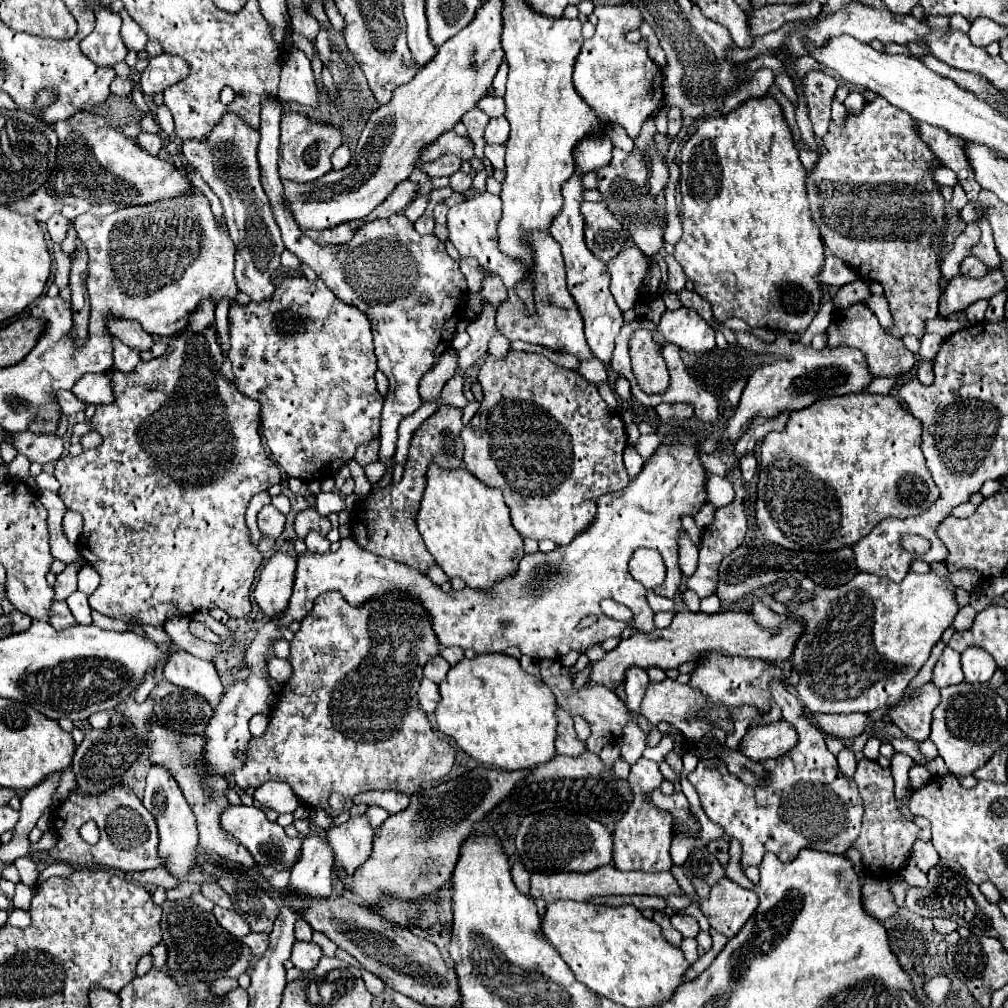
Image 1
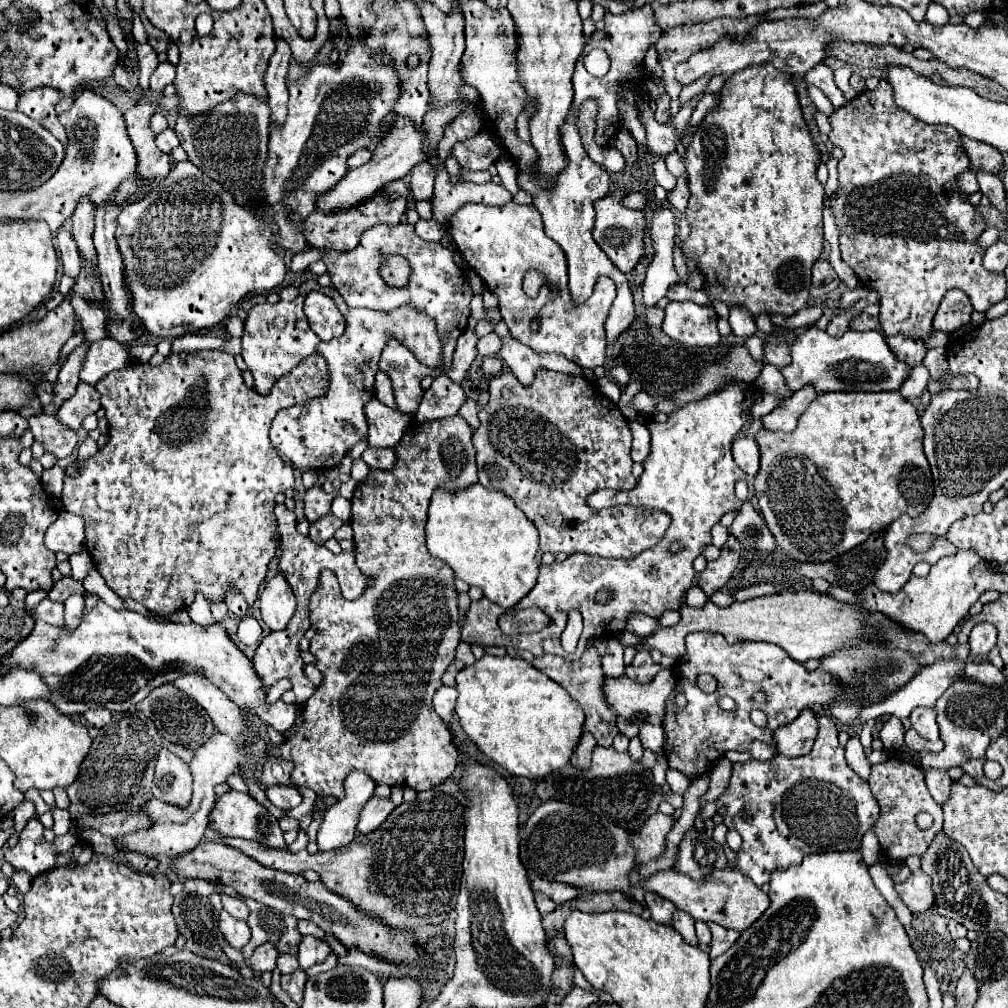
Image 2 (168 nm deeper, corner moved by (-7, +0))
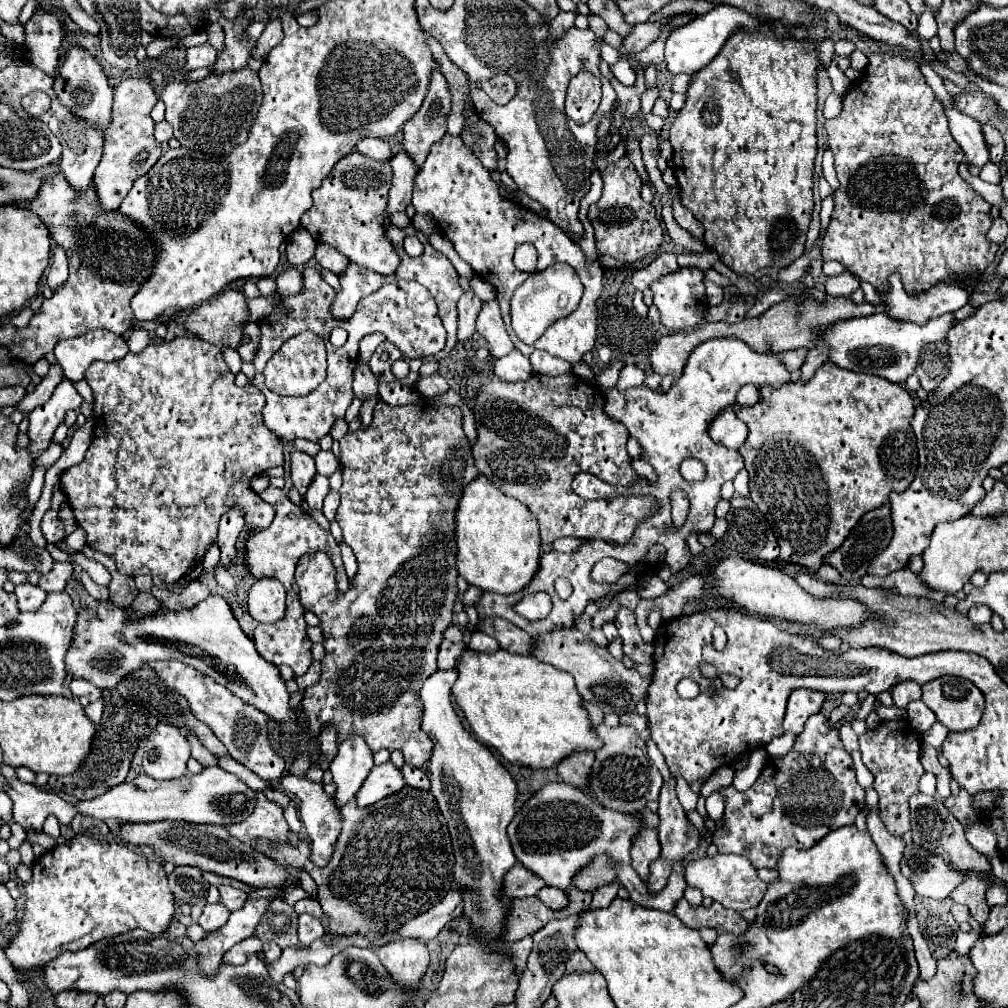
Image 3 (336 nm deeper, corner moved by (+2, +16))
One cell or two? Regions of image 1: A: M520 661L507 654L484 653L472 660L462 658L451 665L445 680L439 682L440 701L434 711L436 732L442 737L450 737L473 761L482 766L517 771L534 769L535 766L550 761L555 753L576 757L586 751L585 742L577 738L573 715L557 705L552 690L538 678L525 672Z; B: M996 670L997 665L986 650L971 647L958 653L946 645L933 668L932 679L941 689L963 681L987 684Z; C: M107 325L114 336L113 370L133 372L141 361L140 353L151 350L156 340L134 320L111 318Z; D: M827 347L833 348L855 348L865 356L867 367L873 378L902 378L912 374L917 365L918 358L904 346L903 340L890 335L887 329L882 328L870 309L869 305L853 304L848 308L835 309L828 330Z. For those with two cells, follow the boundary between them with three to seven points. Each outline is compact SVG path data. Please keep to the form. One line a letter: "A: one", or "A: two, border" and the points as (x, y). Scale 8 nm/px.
A: two, border (557, 705), (554, 710), (556, 720), (554, 749), (556, 752)
B: two, border (961, 653), (960, 667), (964, 680)
C: two, border (114, 337), (127, 345), (140, 352)
D: one

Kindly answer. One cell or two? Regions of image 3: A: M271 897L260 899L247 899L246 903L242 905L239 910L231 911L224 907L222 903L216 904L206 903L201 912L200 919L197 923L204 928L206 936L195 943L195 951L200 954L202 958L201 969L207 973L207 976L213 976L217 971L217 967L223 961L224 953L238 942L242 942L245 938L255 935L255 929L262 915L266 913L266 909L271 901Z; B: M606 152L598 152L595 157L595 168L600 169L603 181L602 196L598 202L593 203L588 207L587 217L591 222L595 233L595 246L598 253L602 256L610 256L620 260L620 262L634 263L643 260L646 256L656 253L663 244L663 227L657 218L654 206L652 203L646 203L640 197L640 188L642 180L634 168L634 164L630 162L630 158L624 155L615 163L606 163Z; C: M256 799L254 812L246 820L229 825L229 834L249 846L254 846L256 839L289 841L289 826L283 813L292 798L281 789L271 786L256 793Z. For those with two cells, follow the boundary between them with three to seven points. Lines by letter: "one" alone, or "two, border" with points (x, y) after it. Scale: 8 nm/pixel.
A: two, border (231, 911), (229, 917), (220, 927), (206, 933)
B: one
C: two, border (262, 791), (267, 799), (278, 803), (284, 808)

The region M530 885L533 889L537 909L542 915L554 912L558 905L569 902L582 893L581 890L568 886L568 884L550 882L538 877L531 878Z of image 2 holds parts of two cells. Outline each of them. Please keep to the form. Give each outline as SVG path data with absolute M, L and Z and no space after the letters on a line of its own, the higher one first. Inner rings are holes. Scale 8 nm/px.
M534 877L530 881L533 893L540 892L548 896L554 903L561 905L565 902L573 900L576 896L582 893L581 890L568 886L568 884L560 884L560 882L550 882Z
M540 892L534 893L534 900L536 902L537 909L539 909L539 913L542 915L550 914L558 907L558 904L554 903L548 896L545 896L545 894Z

